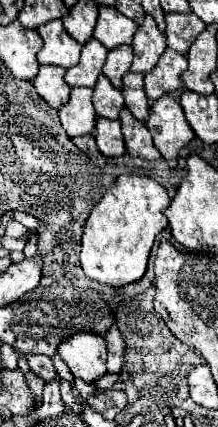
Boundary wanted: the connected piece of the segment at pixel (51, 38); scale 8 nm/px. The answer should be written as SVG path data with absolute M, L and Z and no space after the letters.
M51 20L37 28L39 36L43 38L43 48L37 54L39 64L55 64L61 68L71 68L79 62L81 44L77 44L63 28L61 20Z

